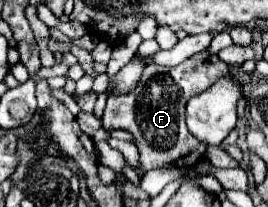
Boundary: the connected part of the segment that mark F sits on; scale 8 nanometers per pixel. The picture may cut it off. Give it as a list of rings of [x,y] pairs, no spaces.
[[[208,52],[194,54],[176,68],[152,66],[144,70],[142,80],[134,92],[108,98],[102,122],[108,130],[122,128],[134,134],[144,172],[152,168],[194,166],[198,158],[204,158],[206,146],[200,140],[194,140],[194,136],[190,136],[190,130],[184,126],[184,108],[192,96],[202,94],[214,84],[214,80],[222,76],[232,76],[230,68],[216,54]]]

